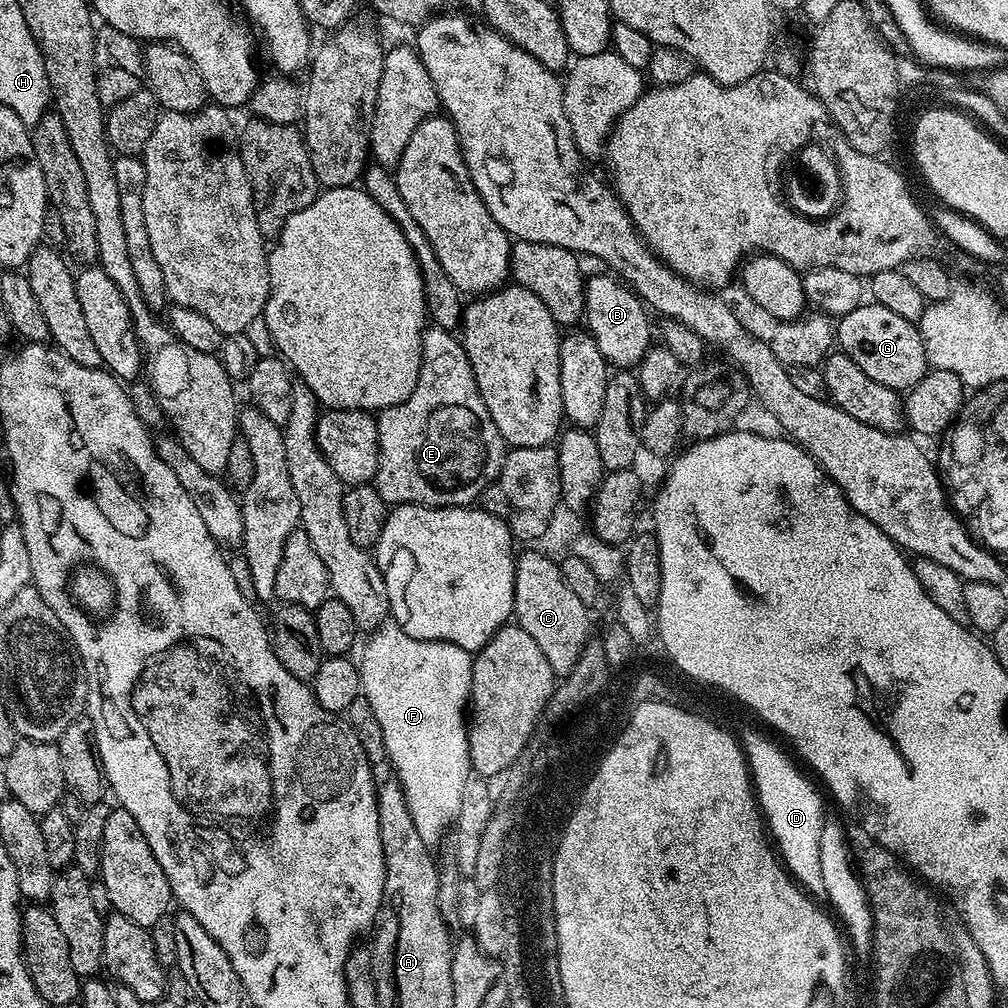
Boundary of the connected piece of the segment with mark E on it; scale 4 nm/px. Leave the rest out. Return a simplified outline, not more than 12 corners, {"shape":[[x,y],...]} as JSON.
{"shape":[[424,329],[376,421],[389,506],[468,506],[506,445],[463,343]]}

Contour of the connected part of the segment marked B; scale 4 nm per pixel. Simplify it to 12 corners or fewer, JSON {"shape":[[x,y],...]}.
{"shape":[[615,275],[587,277],[584,320],[609,365],[653,343],[644,301]]}

